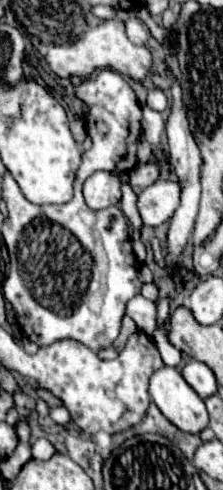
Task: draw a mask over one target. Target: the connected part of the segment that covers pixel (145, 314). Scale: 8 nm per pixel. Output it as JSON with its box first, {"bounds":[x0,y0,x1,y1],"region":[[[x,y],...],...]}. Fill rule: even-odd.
{"bounds":[126,295,156,335],"region":[[[138,295],[128,301],[126,313],[136,321],[140,331],[144,331],[146,335],[152,335],[152,331],[156,327],[156,303]]]}

